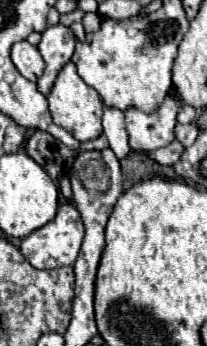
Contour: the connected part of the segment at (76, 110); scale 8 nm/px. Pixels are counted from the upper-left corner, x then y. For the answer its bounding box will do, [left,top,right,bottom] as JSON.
[48,61,102,141]

